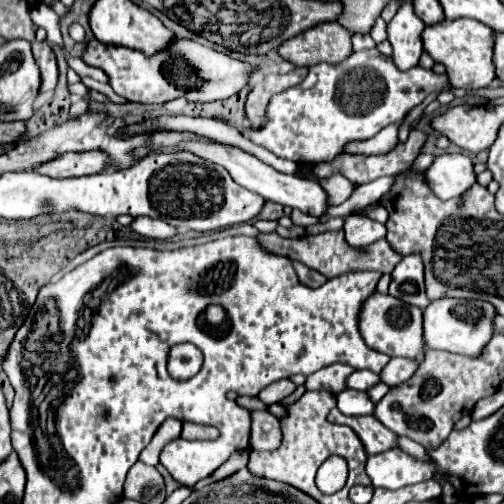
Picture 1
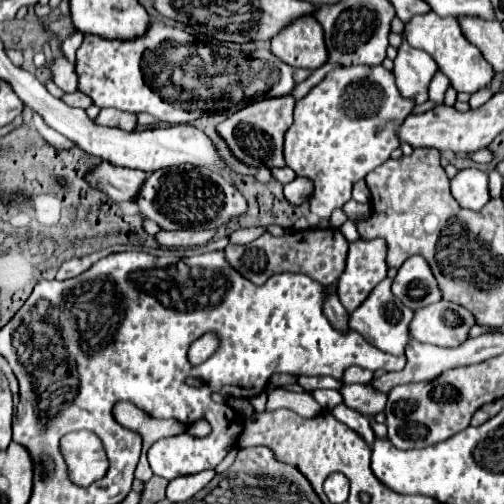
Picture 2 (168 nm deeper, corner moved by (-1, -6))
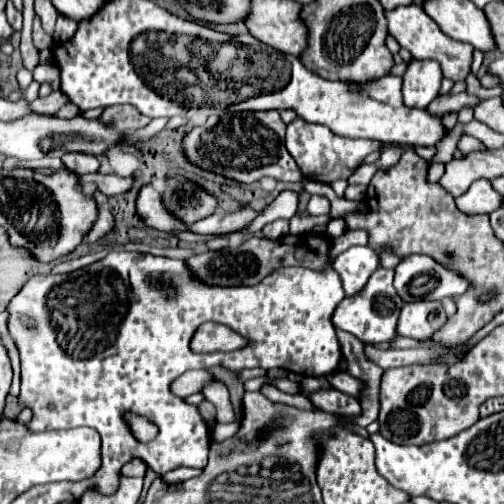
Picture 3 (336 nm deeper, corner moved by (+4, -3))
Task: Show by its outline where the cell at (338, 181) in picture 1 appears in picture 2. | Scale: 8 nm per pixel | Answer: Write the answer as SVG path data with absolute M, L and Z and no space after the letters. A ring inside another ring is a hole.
M350 66L336 68L326 74L326 78L310 90L306 98L302 98L294 108L294 124L286 132L284 142L284 158L286 164L298 174L314 184L314 194L310 198L310 212L318 218L330 218L332 210L344 206L350 200L352 186L362 180L370 170L380 166L390 158L390 152L400 146L394 134L374 134L382 122L394 122L406 118L414 108L412 102L406 102L394 84L394 74L384 66Z

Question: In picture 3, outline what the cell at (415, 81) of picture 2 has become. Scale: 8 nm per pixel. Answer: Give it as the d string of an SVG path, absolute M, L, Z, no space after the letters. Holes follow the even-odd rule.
M411 59L403 73L403 103L405 107L427 107L441 85L441 67L433 59Z

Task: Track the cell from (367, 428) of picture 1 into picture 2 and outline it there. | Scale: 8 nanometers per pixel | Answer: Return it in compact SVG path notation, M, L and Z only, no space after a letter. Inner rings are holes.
M338 404L338 406L332 410L332 416L334 416L336 420L344 422L344 424L346 424L348 428L352 428L354 432L358 432L368 444L374 442L374 430L372 430L372 426L370 426L368 416L360 414L358 410L348 408L346 404Z

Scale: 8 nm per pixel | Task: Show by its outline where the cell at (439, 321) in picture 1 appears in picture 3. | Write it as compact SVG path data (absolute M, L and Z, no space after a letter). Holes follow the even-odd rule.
M417 301L417 303L405 303L399 315L397 331L403 337L413 337L427 341L445 325L445 309L441 301Z

